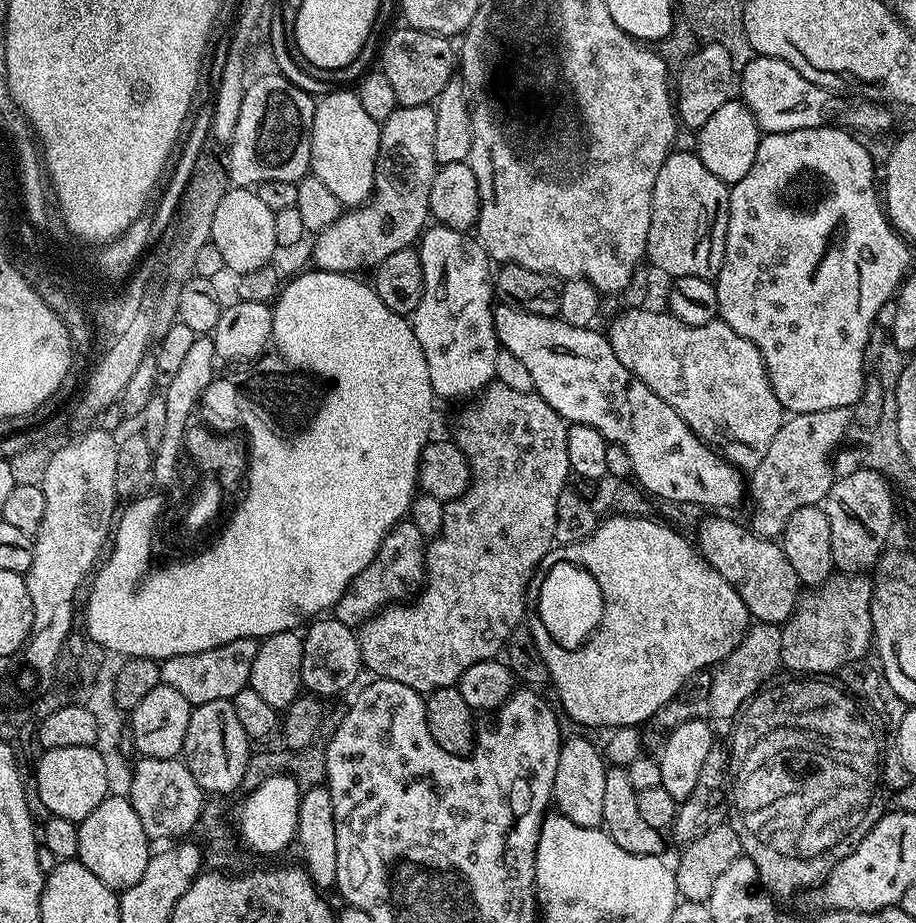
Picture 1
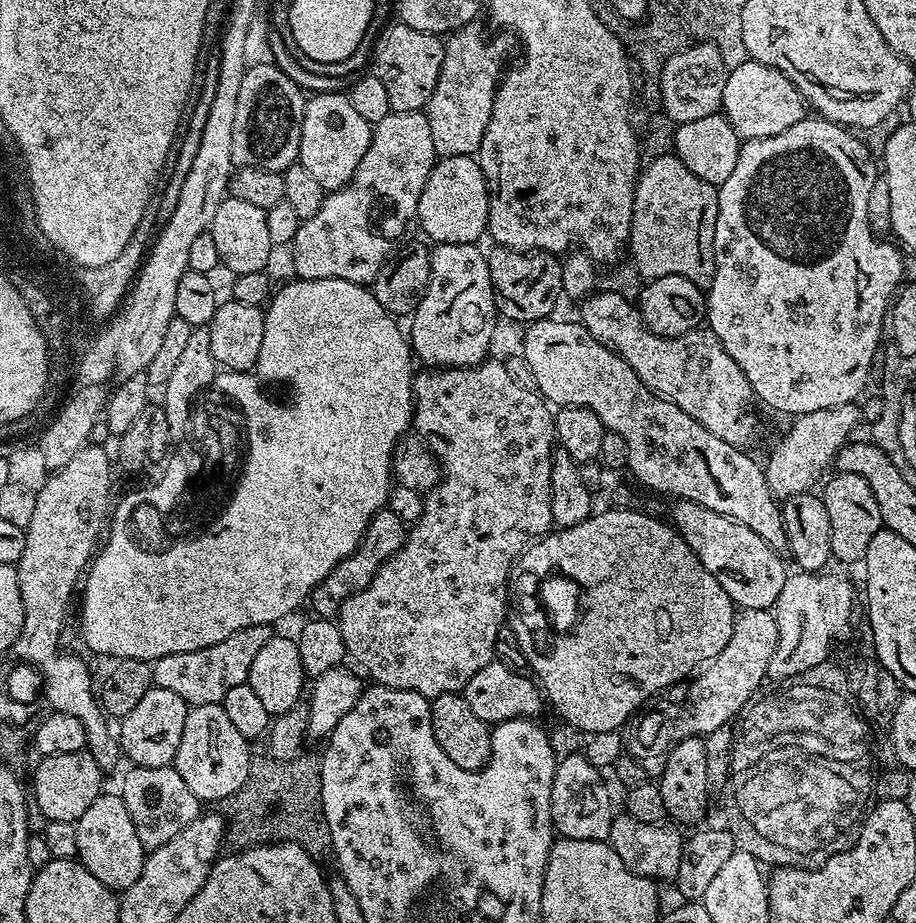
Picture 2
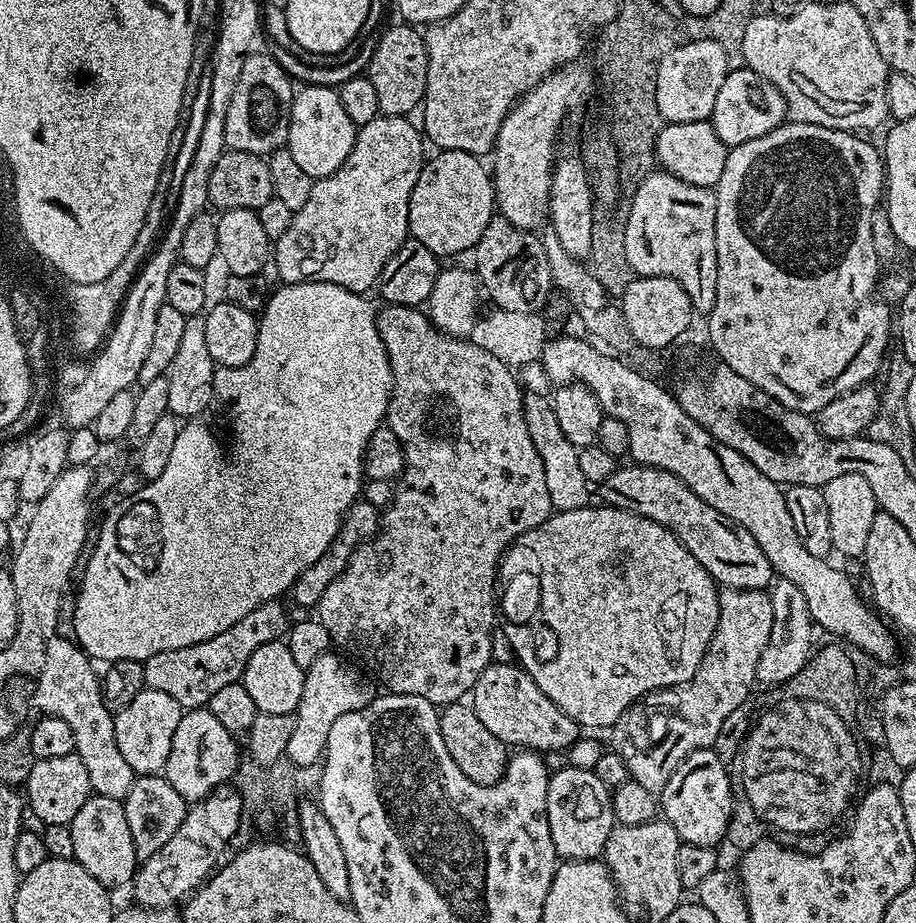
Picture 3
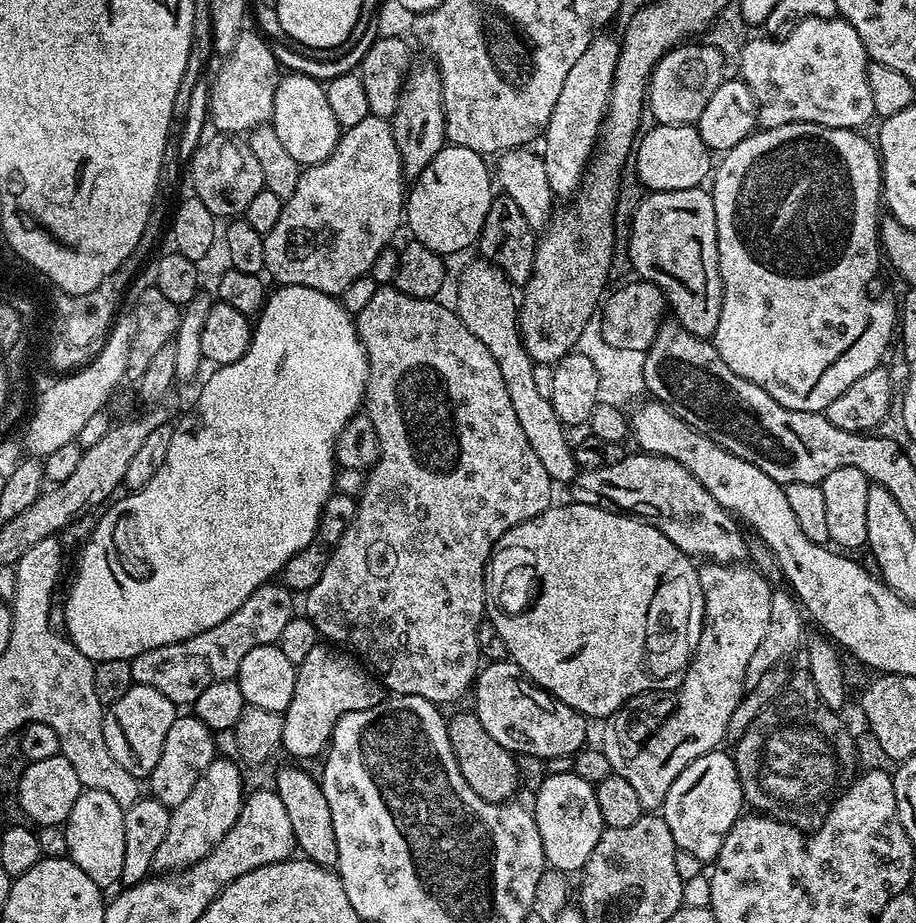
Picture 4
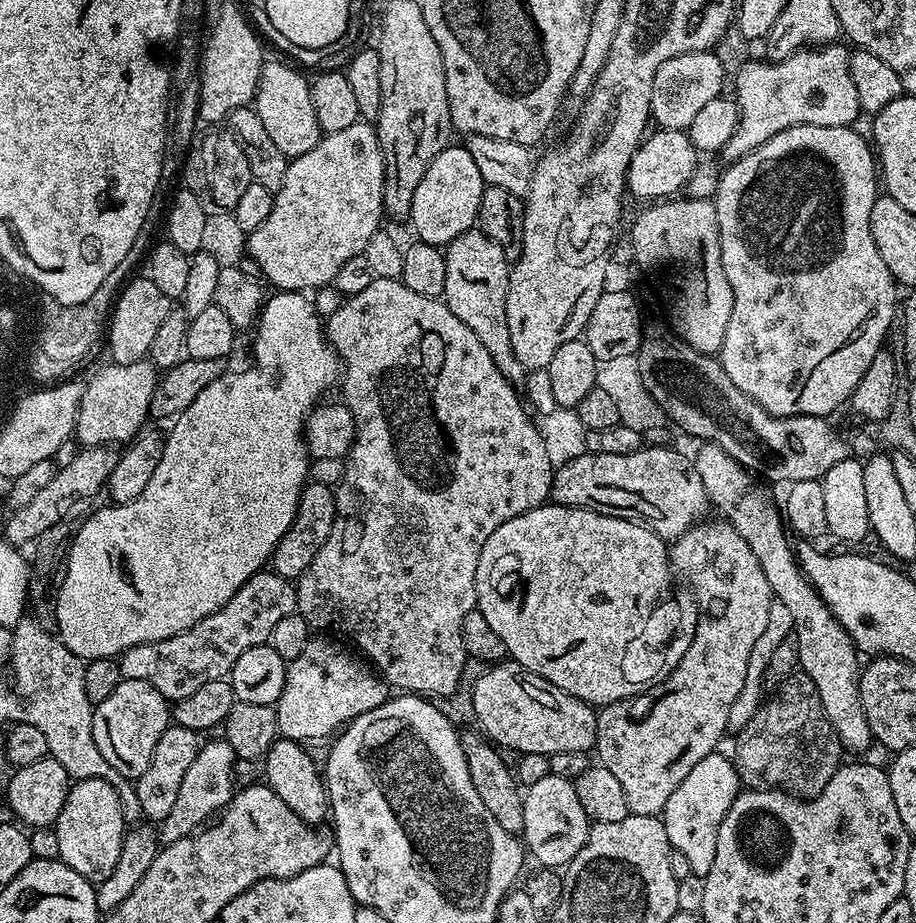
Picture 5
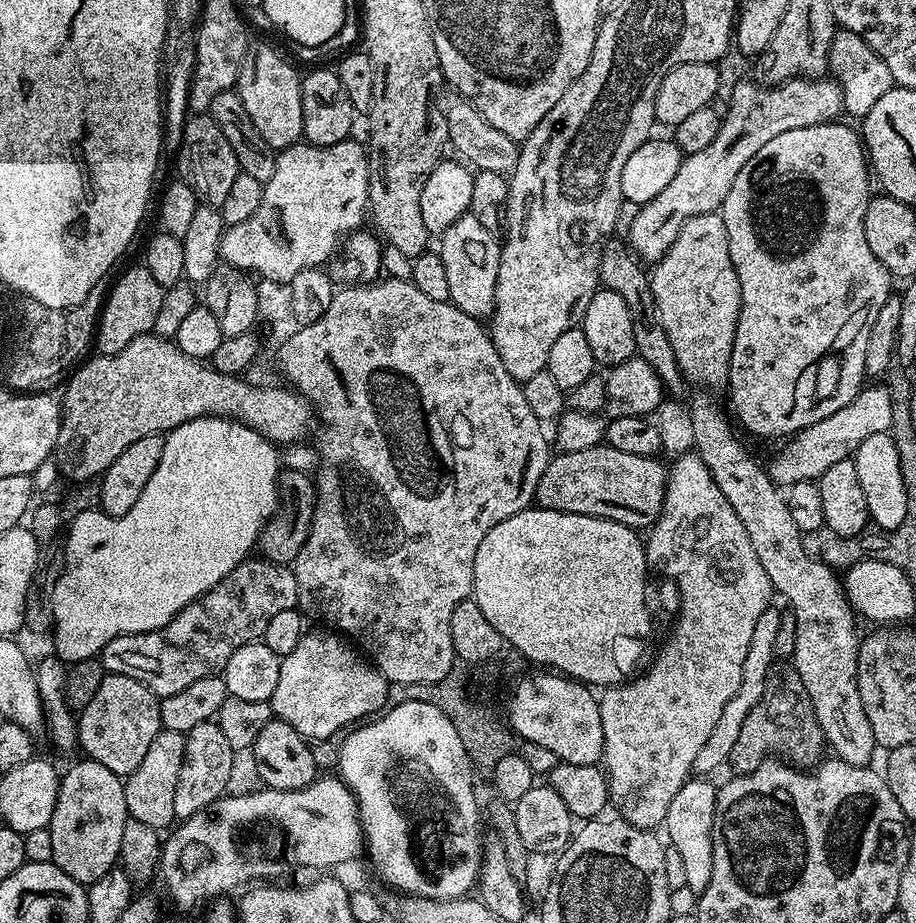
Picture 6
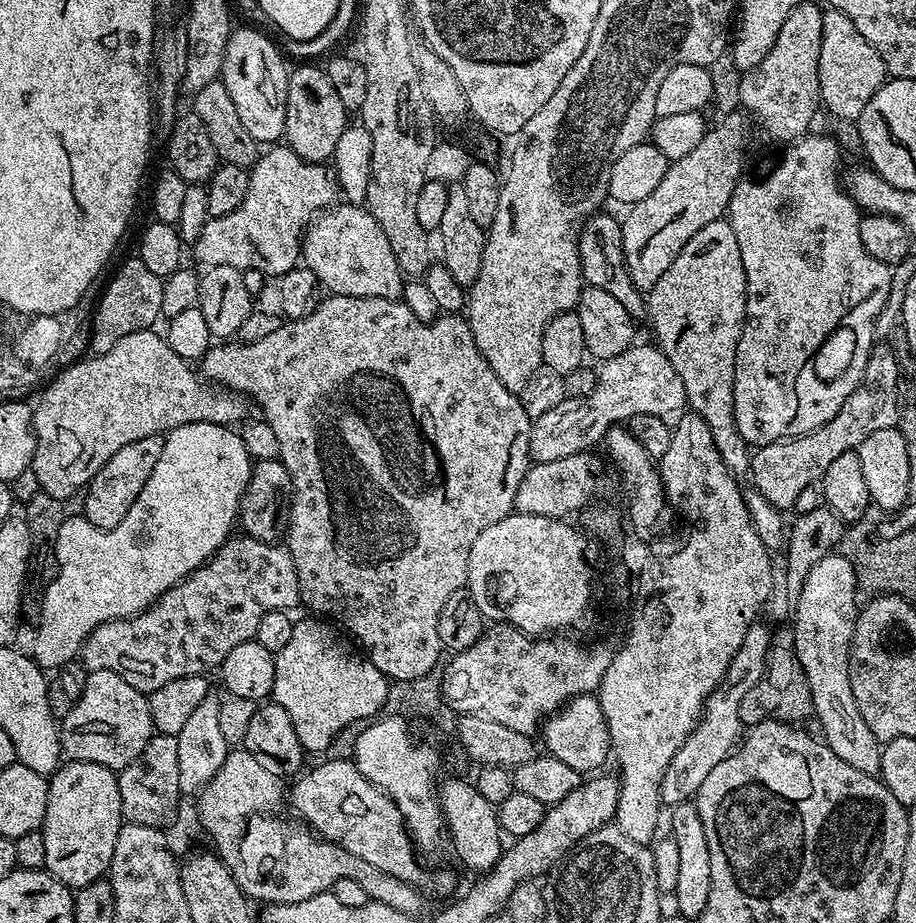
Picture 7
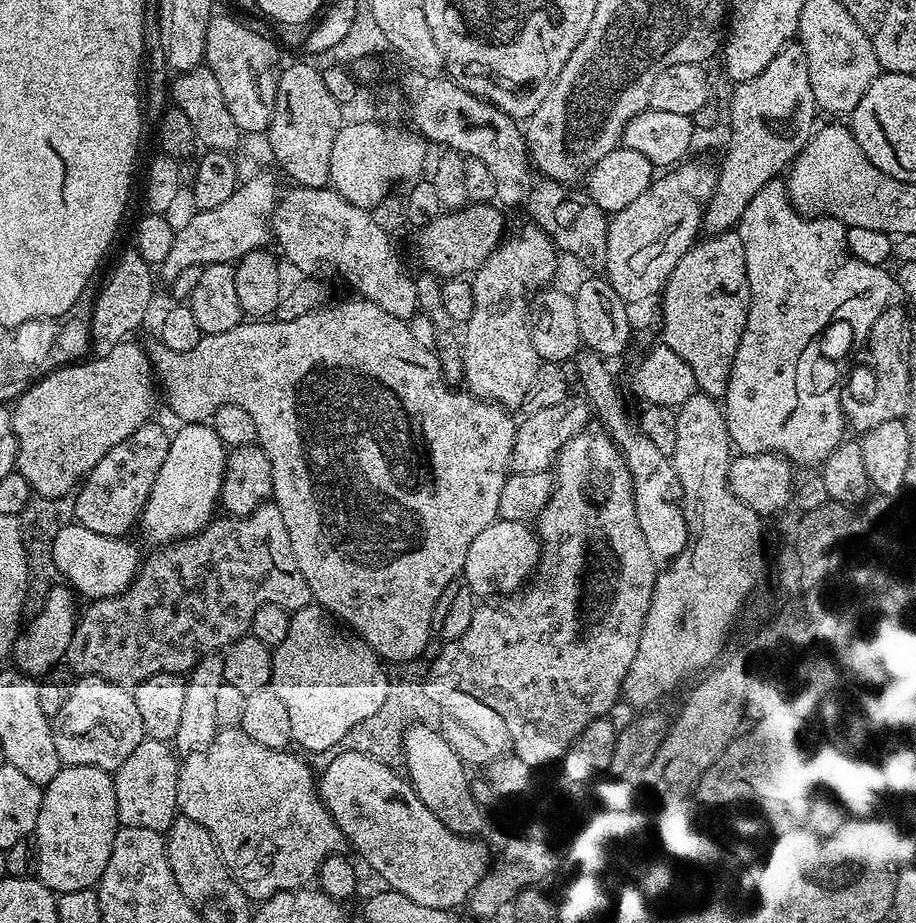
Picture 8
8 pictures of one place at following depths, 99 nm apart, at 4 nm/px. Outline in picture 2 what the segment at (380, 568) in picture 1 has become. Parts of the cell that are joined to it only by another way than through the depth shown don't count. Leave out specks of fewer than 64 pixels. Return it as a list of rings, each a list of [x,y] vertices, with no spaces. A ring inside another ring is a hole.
[[[385,506],[379,512],[375,512],[368,523],[368,529],[364,532],[364,537],[360,540],[360,545],[349,556],[342,558],[342,562],[338,562],[334,570],[330,570],[330,574],[326,574],[322,582],[318,582],[318,586],[314,586],[310,597],[310,605],[312,604],[313,610],[316,611],[313,613],[320,618],[335,617],[344,600],[365,588],[372,580],[372,575],[403,546],[405,535],[406,523],[398,514],[394,514],[392,508]]]

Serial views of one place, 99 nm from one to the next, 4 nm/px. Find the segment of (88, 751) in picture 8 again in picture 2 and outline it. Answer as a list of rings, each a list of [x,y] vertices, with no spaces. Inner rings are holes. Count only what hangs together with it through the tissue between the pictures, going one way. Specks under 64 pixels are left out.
[[[153,686],[142,694],[142,699],[138,701],[138,706],[130,710],[119,721],[118,743],[123,755],[132,759],[131,763],[137,768],[142,766],[158,766],[167,768],[173,763],[178,754],[178,742],[182,742],[182,730],[186,726],[189,704],[178,694],[170,690],[162,690]]]

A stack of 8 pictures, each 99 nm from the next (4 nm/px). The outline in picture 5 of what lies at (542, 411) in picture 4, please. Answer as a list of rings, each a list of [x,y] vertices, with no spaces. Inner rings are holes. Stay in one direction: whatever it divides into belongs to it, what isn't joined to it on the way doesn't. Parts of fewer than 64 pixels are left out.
[[[473,230],[458,234],[458,238],[454,238],[444,249],[444,261],[446,262],[446,286],[444,287],[444,295],[442,297],[445,304],[454,314],[454,318],[466,322],[466,326],[470,326],[470,330],[474,330],[474,334],[478,334],[478,342],[482,342],[482,346],[486,346],[486,350],[490,350],[490,358],[494,358],[494,366],[498,366],[498,370],[502,370],[502,374],[509,380],[513,386],[520,386],[524,383],[526,369],[522,366],[522,362],[518,362],[518,358],[514,358],[514,346],[510,346],[510,325],[506,323],[506,290],[508,289],[508,273],[510,271],[510,256],[503,248],[498,246],[498,242],[491,240],[485,232]]]

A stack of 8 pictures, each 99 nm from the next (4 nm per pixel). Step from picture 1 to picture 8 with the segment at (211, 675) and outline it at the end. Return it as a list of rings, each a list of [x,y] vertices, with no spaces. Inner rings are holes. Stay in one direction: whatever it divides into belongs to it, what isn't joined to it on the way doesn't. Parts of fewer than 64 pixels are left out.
[[[265,502],[259,504],[249,516],[221,515],[219,518],[209,520],[207,526],[194,536],[189,536],[182,540],[174,540],[170,544],[157,547],[152,553],[143,557],[142,563],[136,570],[136,576],[128,585],[127,592],[121,592],[119,596],[104,596],[100,600],[91,601],[88,609],[79,613],[76,621],[76,629],[70,638],[70,646],[66,650],[64,660],[67,667],[71,668],[77,677],[81,676],[101,676],[103,680],[109,680],[115,684],[121,684],[123,688],[129,690],[142,683],[146,678],[154,678],[154,674],[163,672],[175,672],[177,674],[187,674],[201,656],[208,656],[212,652],[220,652],[227,649],[228,645],[241,640],[249,635],[254,618],[254,610],[263,604],[277,604],[287,608],[289,613],[294,613],[300,608],[313,603],[310,594],[310,586],[306,586],[306,578],[302,578],[302,570],[298,570],[298,562],[294,562],[294,550],[290,550],[290,534],[286,534],[286,522],[282,522],[282,514],[278,510],[275,502]]]

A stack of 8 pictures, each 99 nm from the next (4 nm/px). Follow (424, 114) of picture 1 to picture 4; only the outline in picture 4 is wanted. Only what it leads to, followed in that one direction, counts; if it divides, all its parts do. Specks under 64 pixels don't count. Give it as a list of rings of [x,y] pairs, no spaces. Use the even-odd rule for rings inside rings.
[[[369,114],[366,118],[362,118],[362,122],[358,122],[358,126],[343,129],[338,146],[334,146],[334,154],[330,154],[330,158],[326,158],[317,164],[309,164],[301,171],[297,189],[284,202],[282,218],[278,218],[278,223],[274,225],[274,230],[270,230],[267,236],[264,237],[264,267],[267,275],[272,275],[277,280],[275,283],[280,286],[286,284],[306,286],[307,288],[318,290],[327,296],[340,298],[345,290],[347,290],[347,287],[353,284],[356,279],[367,276],[373,271],[371,268],[375,266],[376,259],[383,254],[384,247],[395,238],[396,231],[402,228],[402,217],[405,215],[405,212],[406,177],[398,146],[394,142],[394,130],[391,123],[385,117]]]

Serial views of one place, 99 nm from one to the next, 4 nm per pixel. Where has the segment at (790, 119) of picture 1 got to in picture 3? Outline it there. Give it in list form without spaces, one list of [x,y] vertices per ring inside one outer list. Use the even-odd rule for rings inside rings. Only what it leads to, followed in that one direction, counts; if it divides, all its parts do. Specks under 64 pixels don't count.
[[[748,67],[729,71],[726,82],[722,82],[722,90],[718,90],[718,99],[714,102],[711,123],[729,149],[737,148],[742,142],[750,142],[754,138],[762,138],[762,134],[770,134],[770,130],[780,127],[786,120],[784,95],[766,78],[759,76]]]

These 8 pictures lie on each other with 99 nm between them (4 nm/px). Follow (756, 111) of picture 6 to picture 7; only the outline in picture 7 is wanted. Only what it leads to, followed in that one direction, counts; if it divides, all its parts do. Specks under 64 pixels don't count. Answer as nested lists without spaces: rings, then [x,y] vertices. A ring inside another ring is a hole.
[[[737,110],[725,115],[720,121],[721,124],[716,124],[713,128],[711,125],[705,131],[702,142],[698,142],[697,148],[690,150],[686,158],[678,158],[669,163],[666,174],[662,174],[662,182],[658,182],[657,188],[647,198],[642,198],[642,202],[627,209],[628,217],[623,217],[622,220],[622,246],[630,278],[636,288],[647,290],[655,286],[658,278],[662,278],[662,274],[670,270],[670,262],[678,258],[682,246],[686,246],[686,242],[690,242],[690,238],[694,238],[694,234],[698,234],[702,226],[721,219],[727,213],[734,186],[746,172],[744,151],[748,148],[750,120],[743,111]]]

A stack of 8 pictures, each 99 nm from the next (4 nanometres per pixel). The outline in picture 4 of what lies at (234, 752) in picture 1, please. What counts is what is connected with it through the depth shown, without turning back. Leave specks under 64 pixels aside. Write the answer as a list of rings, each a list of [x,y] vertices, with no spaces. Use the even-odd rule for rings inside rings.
[[[195,714],[177,715],[174,726],[170,726],[170,734],[166,734],[166,746],[162,746],[162,758],[158,758],[158,766],[154,766],[152,775],[147,777],[146,784],[152,787],[151,795],[162,802],[169,810],[177,808],[186,798],[190,798],[190,790],[194,790],[194,782],[202,778],[206,766],[217,759],[217,737],[206,727]]]

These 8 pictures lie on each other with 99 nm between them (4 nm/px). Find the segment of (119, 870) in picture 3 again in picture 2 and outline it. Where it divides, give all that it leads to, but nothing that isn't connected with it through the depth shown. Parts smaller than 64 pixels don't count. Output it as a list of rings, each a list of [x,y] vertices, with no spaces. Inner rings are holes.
[[[105,791],[94,802],[82,818],[75,821],[78,834],[78,850],[76,855],[98,882],[113,890],[123,890],[138,882],[138,874],[142,874],[142,866],[146,850],[142,842],[138,842],[138,833],[134,830],[134,821],[126,811],[126,802],[115,791]]]

